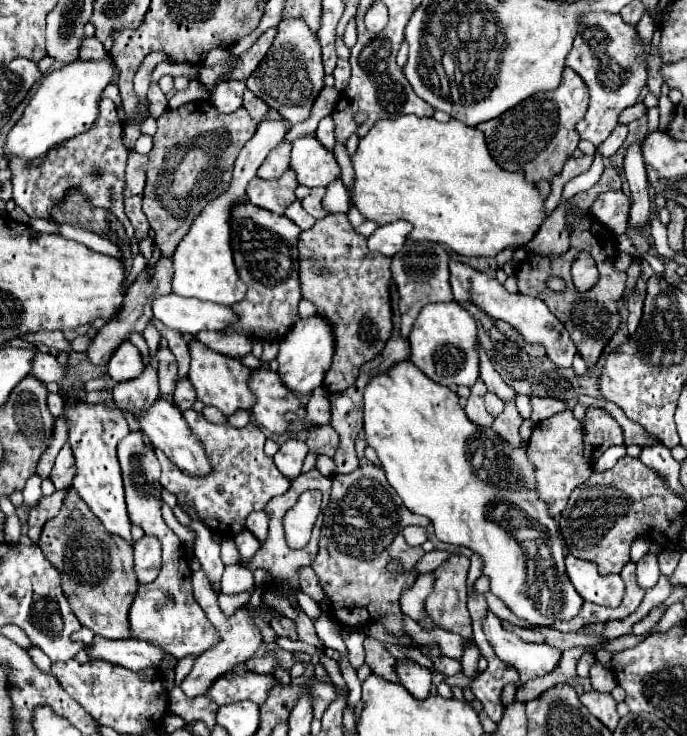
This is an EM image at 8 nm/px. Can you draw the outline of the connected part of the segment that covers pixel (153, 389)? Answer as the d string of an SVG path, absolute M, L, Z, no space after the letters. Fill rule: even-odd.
M147 365L139 377L121 381L113 387L113 399L123 411L129 411L129 407L149 407L157 395L157 371L151 365Z

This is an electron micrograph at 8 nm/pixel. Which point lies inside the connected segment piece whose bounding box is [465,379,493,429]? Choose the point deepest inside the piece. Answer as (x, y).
(475, 412)

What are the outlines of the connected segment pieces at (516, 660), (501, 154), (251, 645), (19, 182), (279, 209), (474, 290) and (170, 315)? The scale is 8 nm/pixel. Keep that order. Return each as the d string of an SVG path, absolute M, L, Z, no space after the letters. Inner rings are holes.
M487 611L483 619L483 633L487 635L487 641L491 643L499 659L511 663L517 671L521 671L521 681L549 673L561 659L561 651L545 643L543 645L525 643L517 635L507 633L493 611Z
M567 67L563 71L561 85L555 91L533 95L511 111L505 111L501 117L477 125L477 129L483 131L489 153L501 169L521 171L529 183L551 183L577 149L579 135L575 125L585 117L587 105L589 93L583 79Z
M195 571L193 573L193 591L195 591L195 599L197 603L201 605L201 609L205 611L207 619L215 625L217 633L219 633L219 643L215 643L211 649L207 649L205 653L201 653L191 669L191 673L183 679L181 683L181 689L185 691L187 697L197 697L197 695L203 695L207 689L209 689L209 683L213 683L213 679L217 679L217 675L223 675L223 671L229 671L233 669L235 665L241 665L245 659L253 657L255 651L261 647L263 643L263 637L261 637L261 631L259 627L255 625L255 615L243 607L243 609L237 609L229 619L221 613L219 605L217 605L217 593L209 587L209 583L205 583L205 573L203 571Z
M103 99L99 105L99 117L89 131L77 135L67 145L59 149L51 149L47 159L37 169L25 169L27 163L11 163L13 171L13 201L29 215L29 217L49 217L49 211L55 203L59 203L69 187L79 187L95 207L111 209L125 225L129 239L133 239L133 227L123 213L123 175L127 163L127 149L121 141L123 127L117 119L115 103L111 99Z
M291 169L285 171L279 179L271 179L271 181L255 177L247 185L247 197L251 203L257 203L257 207L263 207L263 209L269 209L277 215L283 215L283 211L293 201L297 201L295 193L293 193L297 185L299 183L297 183Z
M451 261L449 263L449 271L451 271L449 283L451 283L451 289L453 289L453 299L457 303L477 305L489 317L493 317L495 321L501 319L501 321L511 323L529 343L543 345L547 349L549 359L555 365L559 365L559 367L571 367L573 357L577 353L575 351L575 345L573 345L567 329L563 327L563 323L557 321L555 315L545 307L543 299L525 297L521 293L515 293L515 295L513 293L507 293L505 287L497 279L493 279L493 277L489 277L489 275L485 275L485 273L473 269L473 267L469 267L469 265L465 265L465 263L459 263L459 261Z
M175 293L153 297L151 309L153 317L165 327L189 335L197 335L197 331L219 331L237 319L229 307Z

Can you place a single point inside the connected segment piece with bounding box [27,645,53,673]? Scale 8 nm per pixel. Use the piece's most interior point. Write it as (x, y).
(43, 662)

